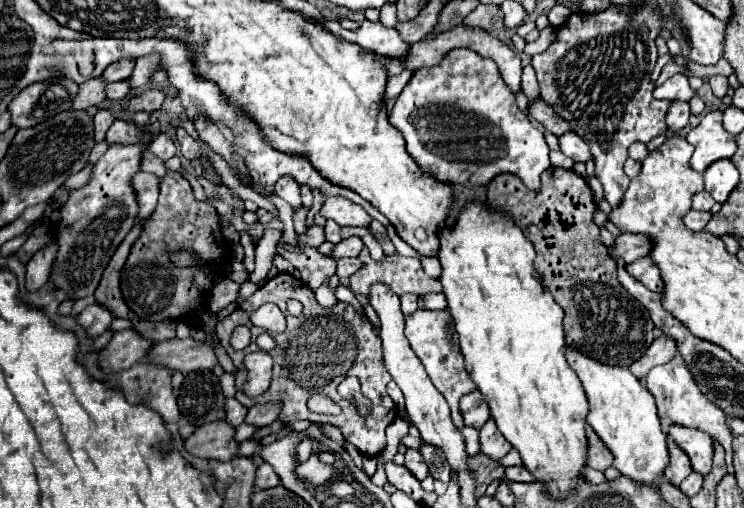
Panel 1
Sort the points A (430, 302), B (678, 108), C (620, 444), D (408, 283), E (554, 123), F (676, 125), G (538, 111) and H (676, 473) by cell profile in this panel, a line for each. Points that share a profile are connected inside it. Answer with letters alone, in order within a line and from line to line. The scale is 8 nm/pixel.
A
B F
C
D
E G
H

